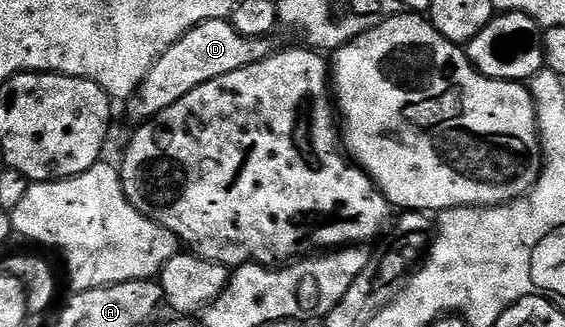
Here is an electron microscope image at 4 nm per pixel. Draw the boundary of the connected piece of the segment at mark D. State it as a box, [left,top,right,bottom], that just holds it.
[128,18,271,124]

